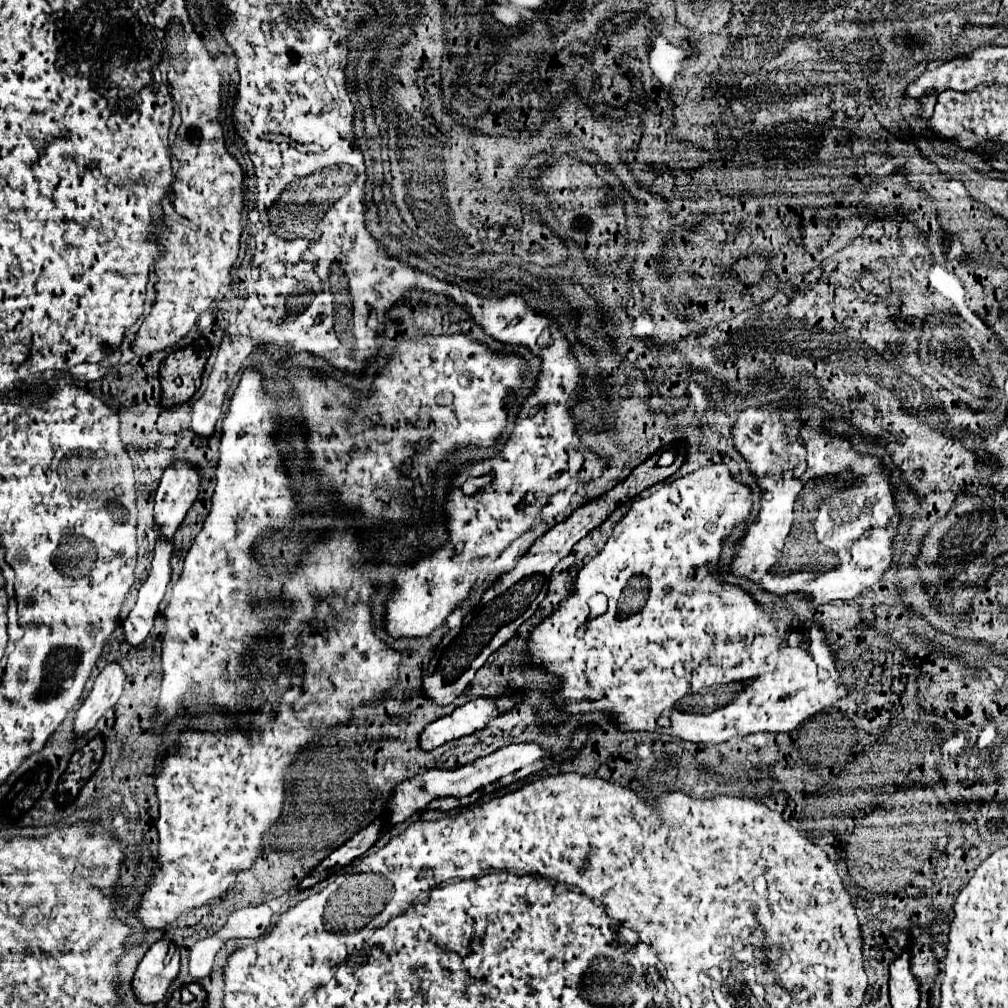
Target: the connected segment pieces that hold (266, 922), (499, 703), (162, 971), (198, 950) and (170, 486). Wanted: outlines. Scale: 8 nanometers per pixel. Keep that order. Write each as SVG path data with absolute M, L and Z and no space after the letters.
M261 904L233 912L223 930L239 930L241 938L259 938L269 928L271 928L271 908L267 904Z
M511 694L503 698L469 700L463 706L455 708L449 716L443 716L431 722L419 734L419 746L421 750L433 750L445 742L451 742L469 732L475 732L477 728L483 728L489 720L493 720L493 716L499 716L501 712L513 708L517 702L519 702L519 694Z
M161 940L157 944L153 944L147 954L143 956L143 960L137 964L137 970L133 974L133 994L137 1000L141 1000L141 1004L155 1004L159 1000L163 1000L167 988L171 986L171 982L177 978L179 974L179 956L171 956L167 960L167 954L169 954L169 942L167 940Z
M215 934L211 938L199 940L195 948L191 950L191 960L189 960L189 974L193 978L205 978L211 972L211 962L217 954L217 950L225 944L225 934Z
M177 462L175 468L167 468L155 492L153 528L157 538L173 540L187 510L195 502L197 492L199 472L193 466Z

